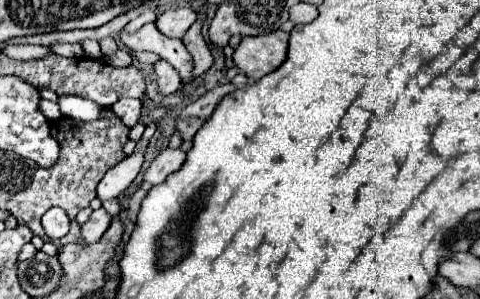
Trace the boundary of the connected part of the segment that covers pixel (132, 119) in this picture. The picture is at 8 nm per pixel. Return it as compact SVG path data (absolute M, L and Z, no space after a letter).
M119 99L113 107L115 115L119 115L119 119L123 119L123 123L127 123L127 127L133 127L141 115L141 101L139 99Z

